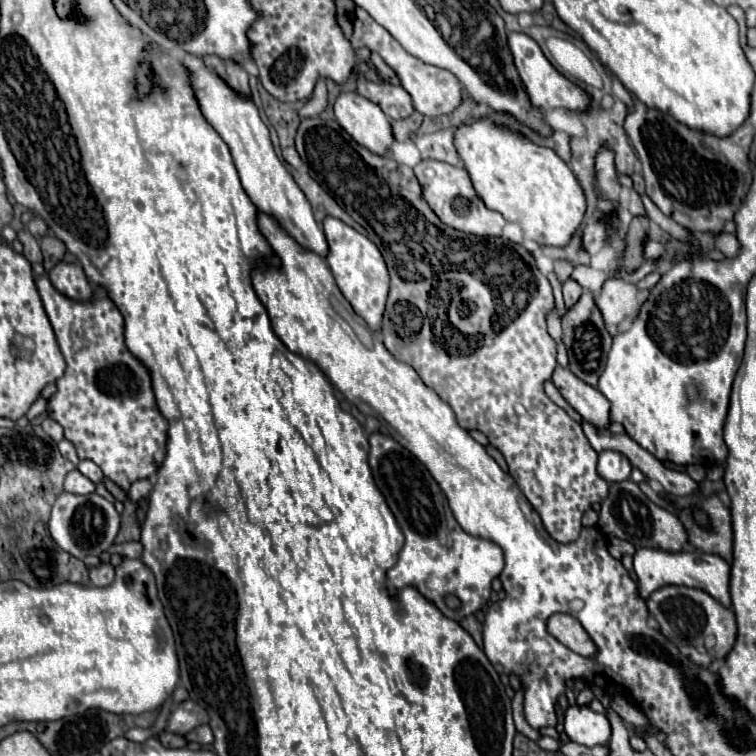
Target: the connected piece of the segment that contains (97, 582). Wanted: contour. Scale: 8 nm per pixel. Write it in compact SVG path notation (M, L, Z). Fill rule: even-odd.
M103 563L95 569L89 569L89 577L95 587L107 587L109 583L113 583L113 575L115 575L115 569L111 563Z

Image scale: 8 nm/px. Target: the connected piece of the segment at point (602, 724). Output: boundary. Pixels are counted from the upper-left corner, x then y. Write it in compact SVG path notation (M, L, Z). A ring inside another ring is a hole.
M569 705L563 715L563 725L571 741L587 747L607 743L611 735L611 725L607 717L587 705Z

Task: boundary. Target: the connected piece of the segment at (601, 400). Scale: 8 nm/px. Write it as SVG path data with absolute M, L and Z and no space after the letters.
M557 365L551 377L553 385L565 397L565 401L591 425L607 427L609 423L609 401L591 385L577 379L569 369Z

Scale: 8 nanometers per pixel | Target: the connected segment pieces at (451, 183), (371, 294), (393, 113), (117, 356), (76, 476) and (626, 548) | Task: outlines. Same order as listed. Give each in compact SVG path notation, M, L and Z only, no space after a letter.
M421 161L419 165L413 167L415 177L421 183L423 189L423 197L429 203L429 207L435 211L435 215L449 227L463 231L463 233L473 233L479 237L499 237L503 227L505 227L505 219L501 213L491 211L483 205L483 201L477 197L469 173L465 169L453 167L449 163L441 163L441 161Z
M327 217L323 221L323 231L329 245L329 255L325 259L335 275L337 287L341 289L343 297L351 303L351 307L357 311L357 315L361 315L373 331L379 331L389 293L389 273L383 255L379 253L377 245L371 239L367 239L365 235L361 235L359 231L355 231L353 227L345 225L335 217Z
M357 79L357 93L367 97L369 101L377 103L381 107L381 111L385 115L389 115L391 119L403 119L415 111L409 93L403 87L389 85L389 81L385 81L383 85L377 85L371 81Z
M47 273L37 275L35 283L41 295L43 307L47 311L47 317L53 325L59 349L67 361L65 375L55 381L57 391L47 401L47 413L51 419L55 419L63 427L65 439L75 445L79 459L91 459L101 467L107 479L111 479L123 491L129 491L131 483L139 479L151 479L153 473L159 471L165 459L169 423L157 407L151 373L127 349L123 339L123 315L119 313L115 303L109 299L105 287L95 285L91 301L75 301L59 293L51 285Z
M73 469L71 473L67 473L65 491L75 493L75 495L87 495L87 493L95 491L95 485L85 475L81 475L77 469Z
M611 539L609 541L609 553L620 560L625 553L633 555L635 553L635 547L629 543L629 541L621 541L621 539Z

